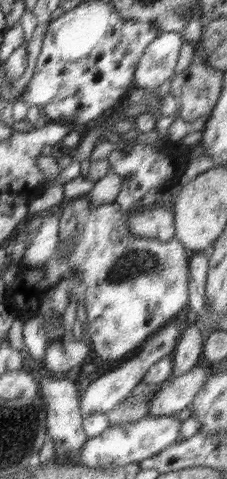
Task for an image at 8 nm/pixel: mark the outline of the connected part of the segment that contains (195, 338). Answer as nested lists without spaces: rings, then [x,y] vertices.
[[[198,323],[190,325],[180,334],[180,340],[172,351],[173,368],[172,373],[165,381],[172,381],[191,370],[201,361],[203,355],[203,345],[205,343],[202,336],[202,329]]]

